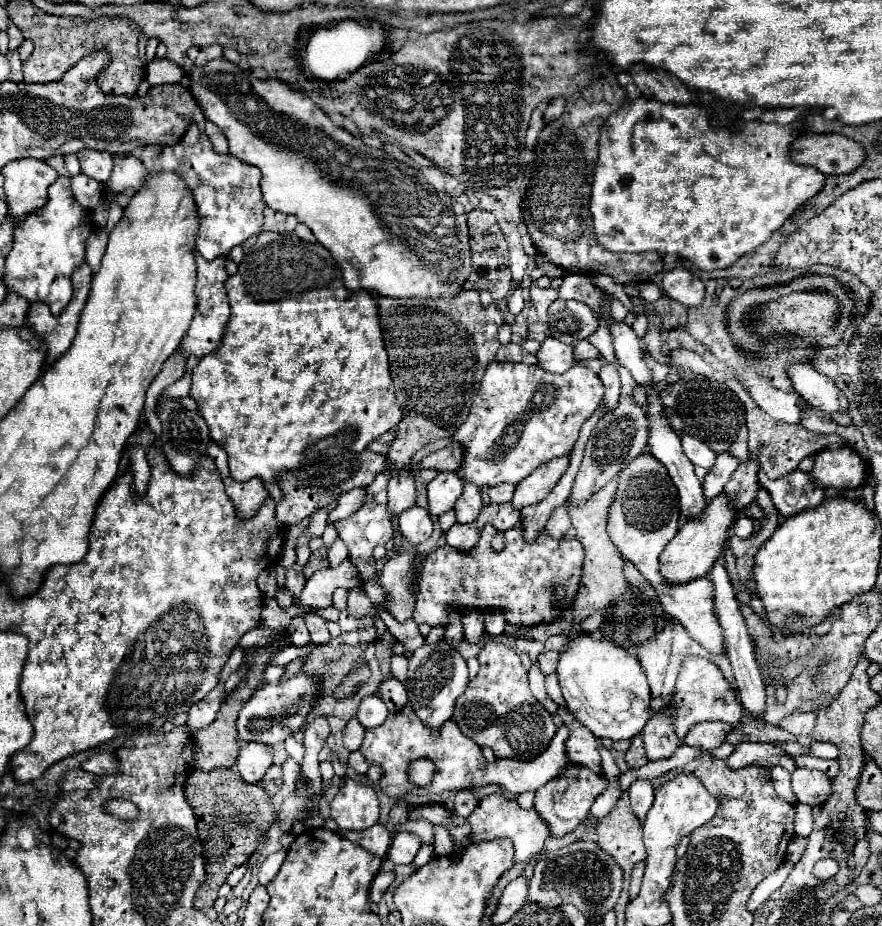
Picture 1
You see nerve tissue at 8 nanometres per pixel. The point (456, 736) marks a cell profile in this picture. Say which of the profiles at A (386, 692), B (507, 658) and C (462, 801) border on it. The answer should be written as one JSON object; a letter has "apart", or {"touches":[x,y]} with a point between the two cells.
{"A":{"touches":[399,709]},"B":{"touches":[536,756]},"C":{"touches":[464,789]}}

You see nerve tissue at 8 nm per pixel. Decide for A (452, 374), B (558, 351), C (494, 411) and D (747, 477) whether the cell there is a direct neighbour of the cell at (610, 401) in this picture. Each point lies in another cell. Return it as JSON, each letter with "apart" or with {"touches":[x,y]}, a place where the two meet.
{"A":"apart","B":"apart","C":{"touches":[603,388]},"D":"apart"}

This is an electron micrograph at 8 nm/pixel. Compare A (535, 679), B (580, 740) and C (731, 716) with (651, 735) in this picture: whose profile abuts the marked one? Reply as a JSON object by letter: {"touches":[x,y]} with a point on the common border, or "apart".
{"A":"apart","B":"apart","C":{"touches":[672,724]}}

